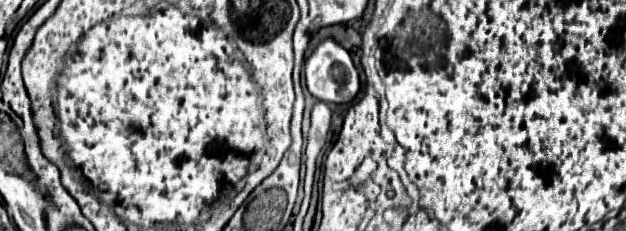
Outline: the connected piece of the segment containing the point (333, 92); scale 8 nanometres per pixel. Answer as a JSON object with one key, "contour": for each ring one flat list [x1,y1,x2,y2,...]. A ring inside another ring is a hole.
{"contour":[[331,37,321,41,315,47,315,51,305,59,305,81,309,93,323,103,337,103,337,105,351,103,361,91,359,73,351,61,351,55,341,45,337,45]]}

